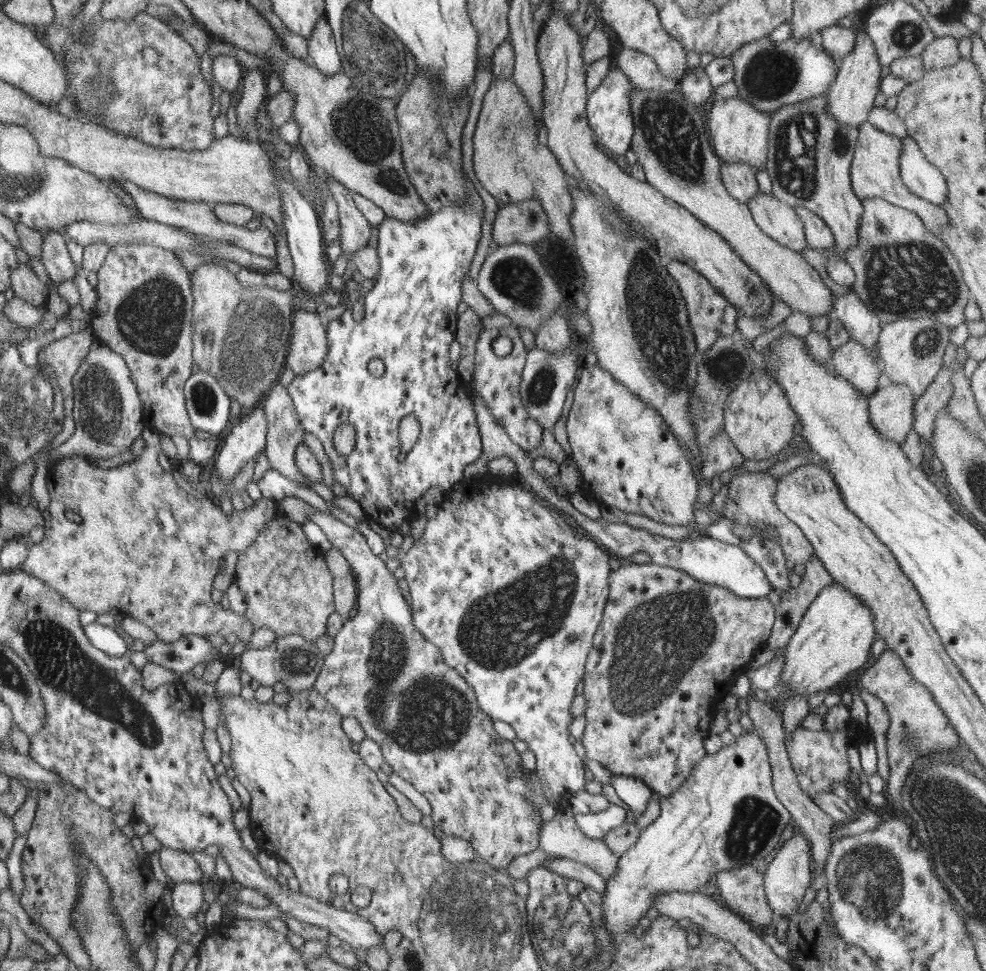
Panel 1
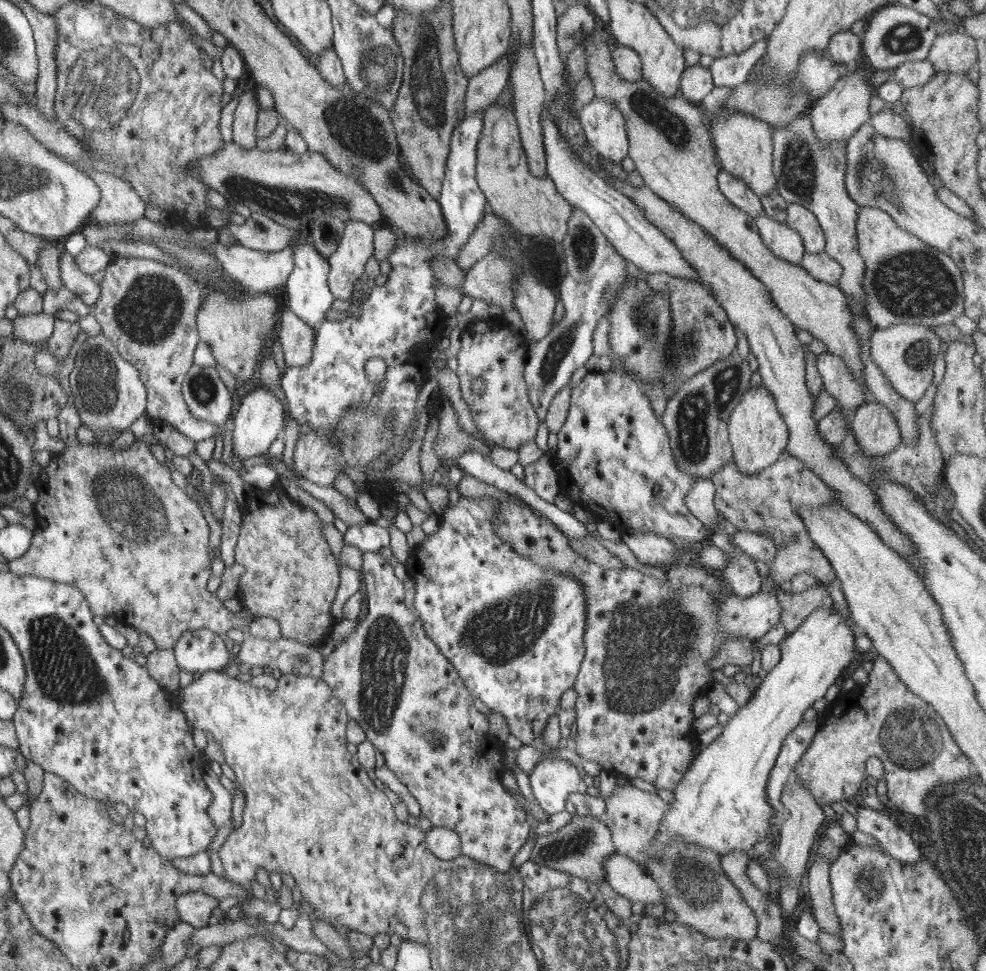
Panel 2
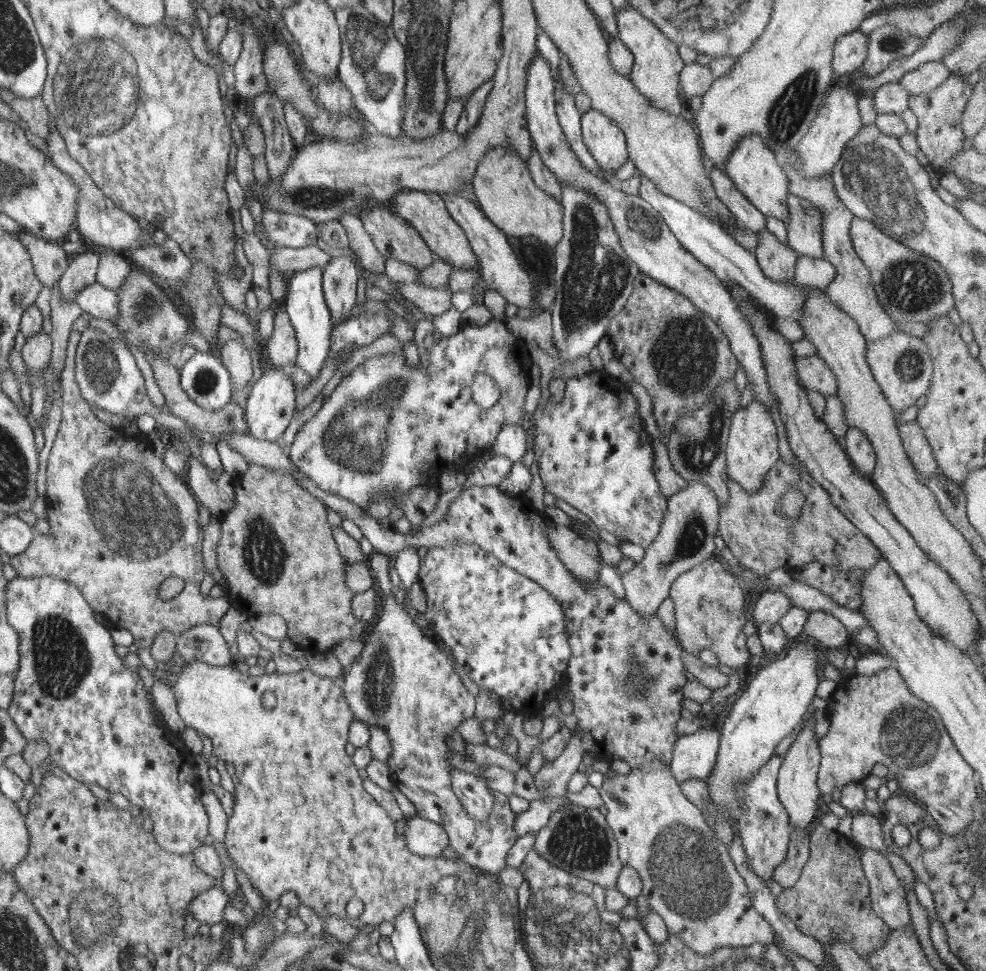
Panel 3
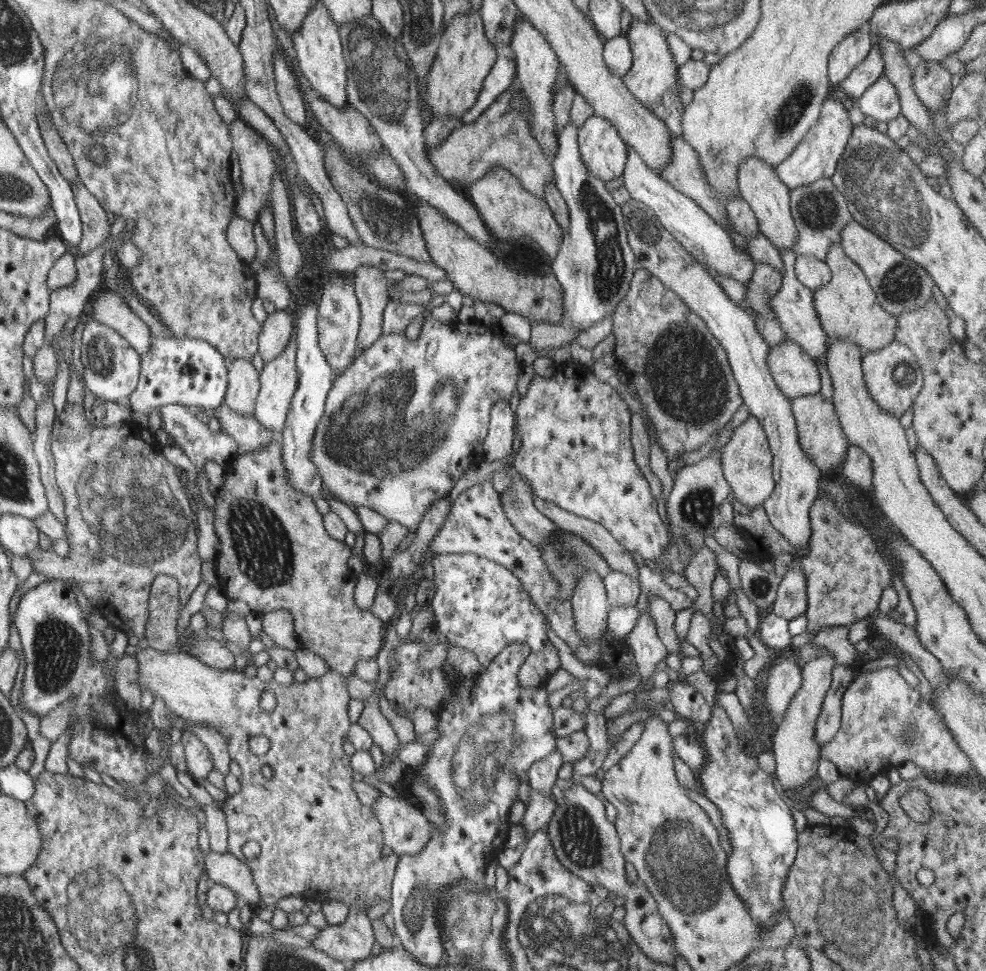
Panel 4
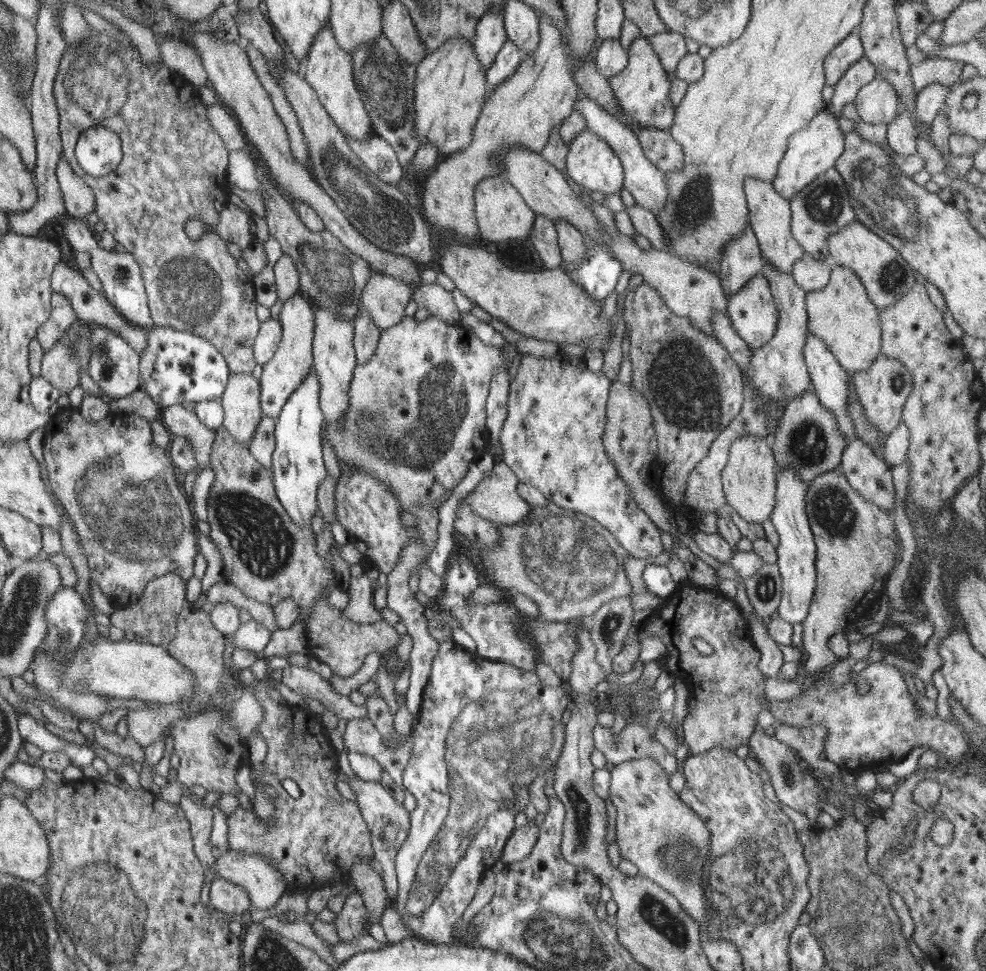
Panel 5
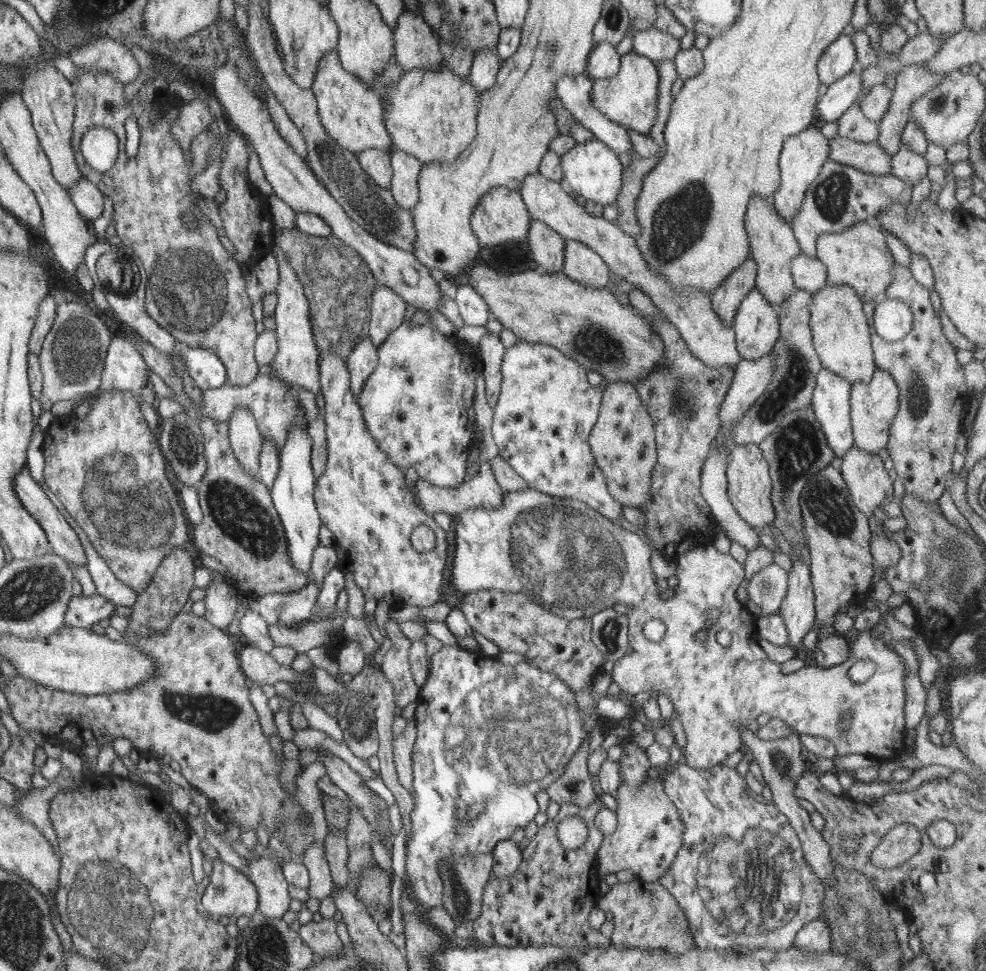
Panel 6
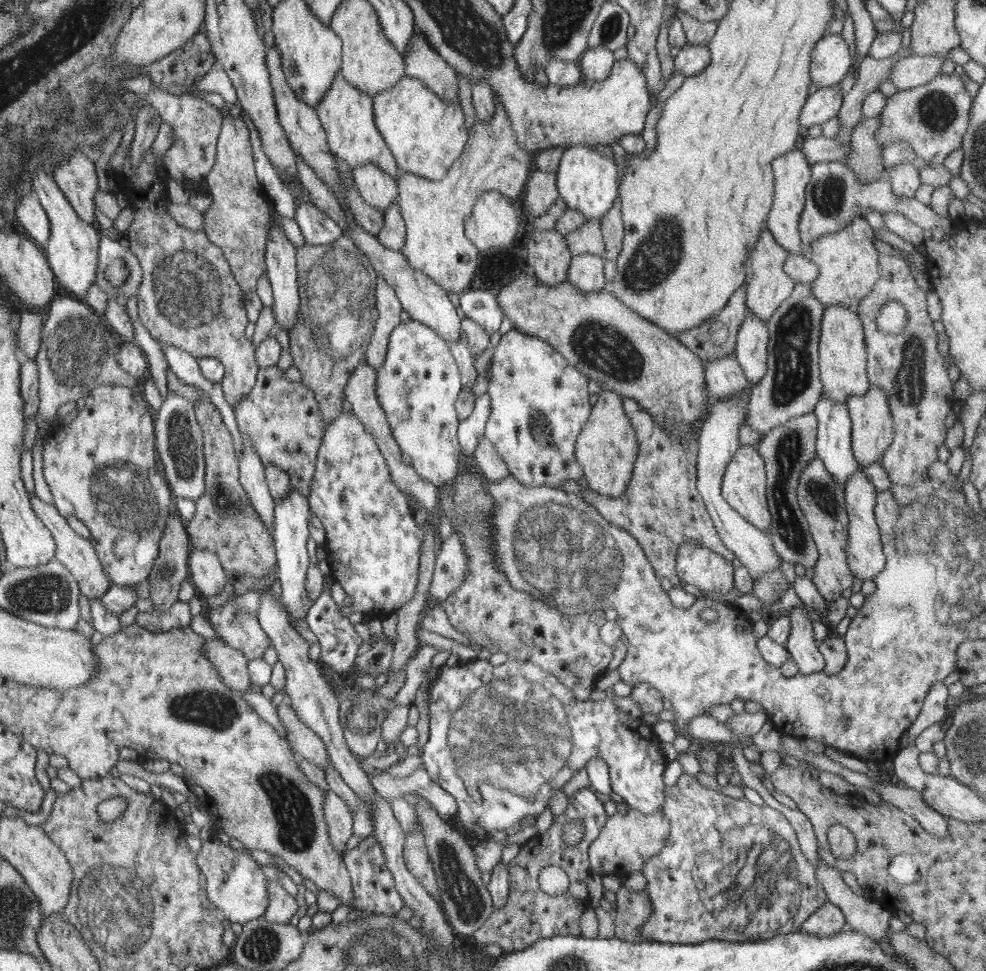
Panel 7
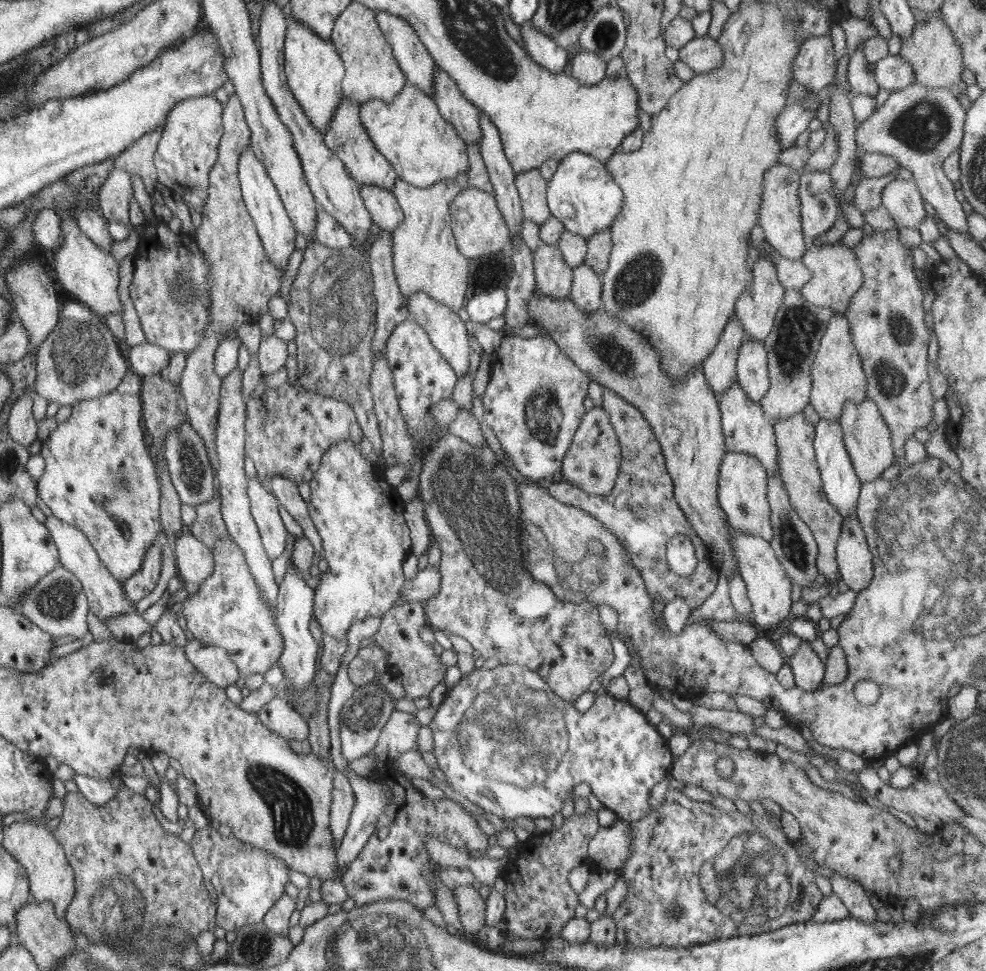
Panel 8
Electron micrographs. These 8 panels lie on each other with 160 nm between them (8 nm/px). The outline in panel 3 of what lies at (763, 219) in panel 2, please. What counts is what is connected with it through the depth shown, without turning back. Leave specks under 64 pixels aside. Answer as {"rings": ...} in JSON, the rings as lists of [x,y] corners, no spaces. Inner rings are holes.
{"rings":[[[768,229],[757,233],[759,245],[755,250],[760,268],[773,281],[784,282],[795,276],[795,264],[798,254],[789,243],[782,243]]]}

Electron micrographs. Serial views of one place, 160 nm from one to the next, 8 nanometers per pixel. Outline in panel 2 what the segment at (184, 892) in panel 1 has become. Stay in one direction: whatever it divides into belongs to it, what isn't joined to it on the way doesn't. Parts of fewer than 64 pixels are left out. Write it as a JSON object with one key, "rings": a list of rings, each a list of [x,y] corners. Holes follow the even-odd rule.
{"rings":[[[187,892],[178,898],[178,909],[183,923],[190,924],[195,929],[210,926],[214,912],[219,906],[218,897],[206,896],[202,892]]]}

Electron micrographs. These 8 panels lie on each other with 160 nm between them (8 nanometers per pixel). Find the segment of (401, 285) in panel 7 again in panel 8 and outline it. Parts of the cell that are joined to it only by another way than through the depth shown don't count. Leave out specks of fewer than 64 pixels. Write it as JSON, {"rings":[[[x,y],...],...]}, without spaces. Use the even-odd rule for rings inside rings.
{"rings":[[[416,291],[414,295],[410,295],[406,306],[410,319],[421,324],[427,330],[428,337],[431,338],[431,344],[443,354],[448,364],[455,370],[456,376],[463,377],[468,372],[473,374],[474,367],[470,366],[469,361],[473,353],[469,346],[465,323],[460,320],[459,315],[454,310],[448,308],[448,305],[432,300],[430,295],[422,291]]]}

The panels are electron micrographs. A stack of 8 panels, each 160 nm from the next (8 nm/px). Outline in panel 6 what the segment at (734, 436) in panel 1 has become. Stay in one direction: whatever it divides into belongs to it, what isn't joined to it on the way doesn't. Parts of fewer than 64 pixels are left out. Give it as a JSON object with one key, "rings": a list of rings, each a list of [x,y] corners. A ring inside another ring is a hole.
{"rings":[[[736,445],[727,460],[727,495],[738,516],[750,526],[767,529],[775,521],[775,508],[771,499],[772,481],[769,464],[758,445]]]}

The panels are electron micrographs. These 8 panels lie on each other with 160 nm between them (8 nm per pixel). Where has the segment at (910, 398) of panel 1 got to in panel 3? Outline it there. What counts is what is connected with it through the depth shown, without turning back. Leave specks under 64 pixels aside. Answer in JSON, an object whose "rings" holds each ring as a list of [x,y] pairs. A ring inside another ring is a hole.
{"rings":[[[850,427],[843,439],[843,447],[858,474],[869,477],[875,469],[877,454],[866,435],[858,427]]]}

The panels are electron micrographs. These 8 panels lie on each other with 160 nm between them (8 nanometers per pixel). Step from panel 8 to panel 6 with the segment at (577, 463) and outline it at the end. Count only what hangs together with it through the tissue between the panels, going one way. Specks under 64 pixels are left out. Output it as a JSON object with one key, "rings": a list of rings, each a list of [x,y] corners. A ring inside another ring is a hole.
{"rings":[[[607,384],[599,415],[588,439],[598,468],[605,474],[609,493],[623,506],[643,506],[651,500],[652,473],[657,464],[654,421],[633,384]]]}

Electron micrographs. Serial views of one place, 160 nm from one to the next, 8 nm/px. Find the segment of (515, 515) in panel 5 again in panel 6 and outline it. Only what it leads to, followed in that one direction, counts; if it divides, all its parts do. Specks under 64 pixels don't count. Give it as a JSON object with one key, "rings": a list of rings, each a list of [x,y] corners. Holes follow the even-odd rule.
{"rings":[[[490,460],[481,462],[477,474],[473,478],[464,481],[464,484],[459,484],[456,488],[449,489],[448,487],[436,486],[429,482],[426,484],[424,480],[418,478],[415,491],[421,503],[421,509],[426,514],[433,516],[435,512],[458,515],[469,508],[498,508],[503,502],[501,499],[501,486],[494,476]]]}

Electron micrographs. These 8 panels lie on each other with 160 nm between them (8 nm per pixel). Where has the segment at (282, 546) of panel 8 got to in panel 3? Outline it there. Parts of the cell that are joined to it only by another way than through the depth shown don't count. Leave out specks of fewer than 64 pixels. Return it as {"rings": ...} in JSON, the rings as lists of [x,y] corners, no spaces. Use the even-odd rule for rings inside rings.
{"rings":[[[232,338],[232,340],[224,342],[222,350],[217,353],[221,355],[224,365],[230,370],[236,390],[246,388],[254,376],[252,354],[246,348],[246,344],[242,340],[234,340]]]}

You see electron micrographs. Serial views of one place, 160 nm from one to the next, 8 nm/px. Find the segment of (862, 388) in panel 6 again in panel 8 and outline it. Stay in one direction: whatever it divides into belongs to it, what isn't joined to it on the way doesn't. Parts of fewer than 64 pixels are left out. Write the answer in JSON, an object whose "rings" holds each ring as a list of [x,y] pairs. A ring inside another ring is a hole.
{"rings":[[[868,396],[859,403],[848,401],[844,403],[839,421],[843,428],[844,448],[849,452],[854,470],[861,482],[872,482],[880,478],[884,470],[893,464],[894,453],[890,429],[887,427],[877,404]]]}

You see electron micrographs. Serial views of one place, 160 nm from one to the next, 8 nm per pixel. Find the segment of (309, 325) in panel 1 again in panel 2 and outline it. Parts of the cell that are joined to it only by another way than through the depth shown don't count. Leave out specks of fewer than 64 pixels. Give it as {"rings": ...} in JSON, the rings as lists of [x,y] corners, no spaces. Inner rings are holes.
{"rings":[[[284,310],[277,322],[276,337],[282,345],[288,367],[306,368],[315,351],[315,338],[310,326],[291,310]]]}

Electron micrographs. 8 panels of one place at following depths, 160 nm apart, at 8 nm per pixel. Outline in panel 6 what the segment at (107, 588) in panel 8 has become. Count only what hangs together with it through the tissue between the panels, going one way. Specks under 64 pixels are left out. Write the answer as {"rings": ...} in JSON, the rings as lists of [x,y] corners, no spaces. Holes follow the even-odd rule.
{"rings":[[[28,467],[15,476],[14,489],[23,507],[43,525],[51,551],[67,560],[69,566],[72,562],[87,566],[87,556],[78,536],[74,534],[72,526],[64,520],[60,510],[52,504],[52,500],[48,500],[46,492],[30,476]]]}

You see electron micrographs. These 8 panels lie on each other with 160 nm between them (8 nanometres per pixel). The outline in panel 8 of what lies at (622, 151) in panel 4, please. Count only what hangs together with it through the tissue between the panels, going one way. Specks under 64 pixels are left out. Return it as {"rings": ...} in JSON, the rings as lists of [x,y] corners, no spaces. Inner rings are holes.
{"rings":[[[574,151],[559,161],[557,171],[547,181],[547,203],[551,214],[564,223],[566,231],[579,234],[587,239],[597,232],[610,228],[620,212],[623,203],[623,192],[607,171],[605,163],[585,152]]]}

